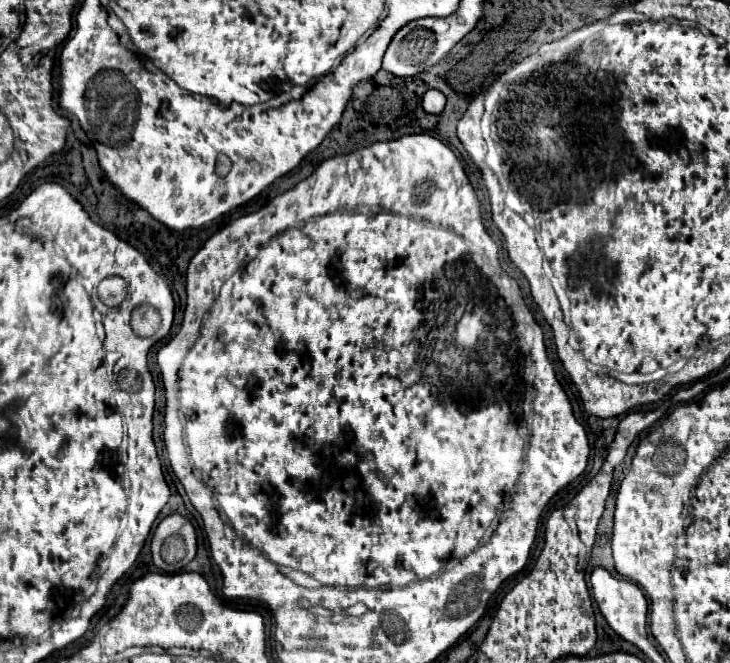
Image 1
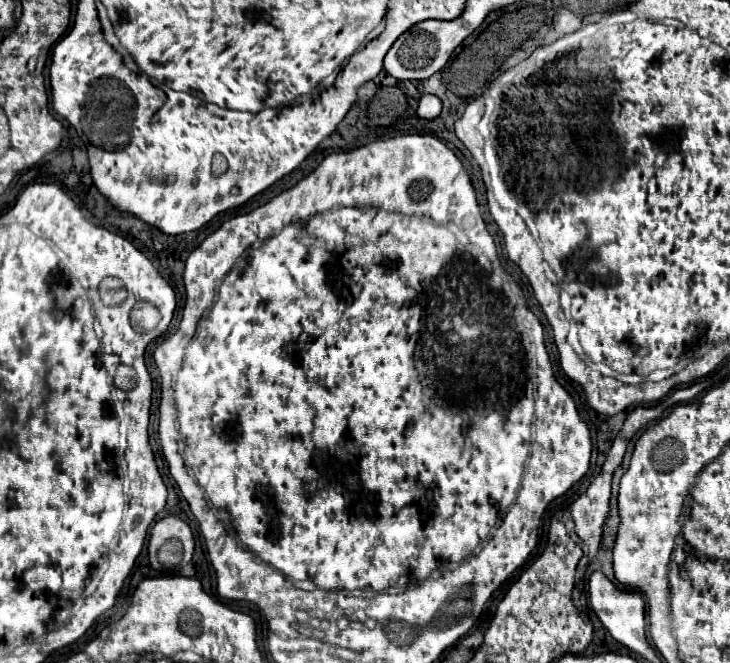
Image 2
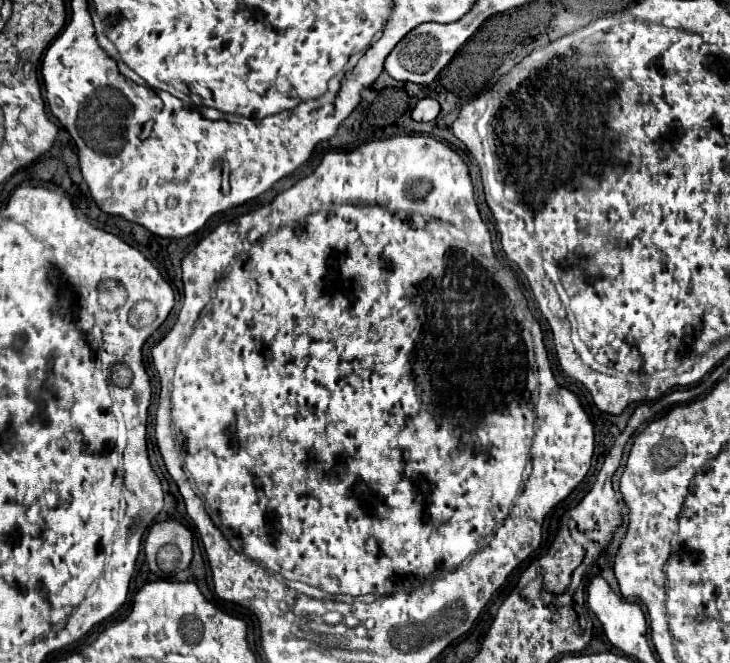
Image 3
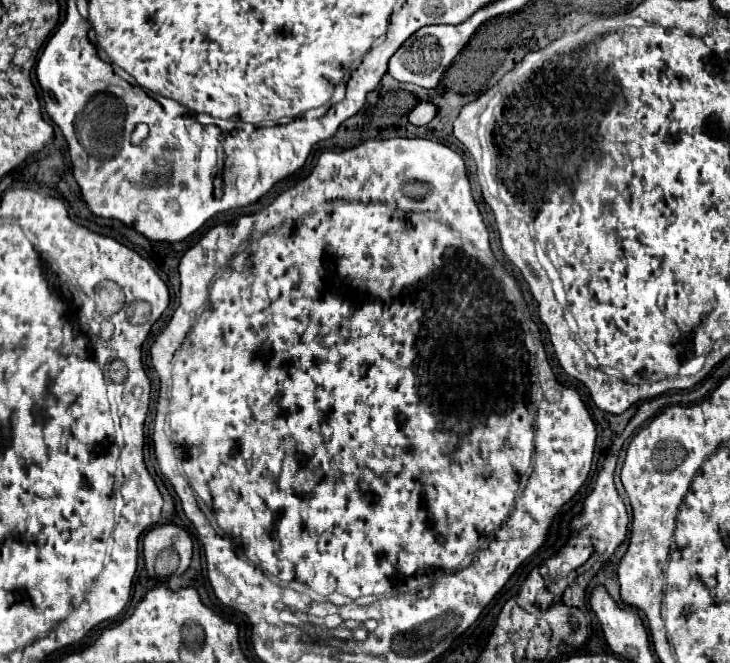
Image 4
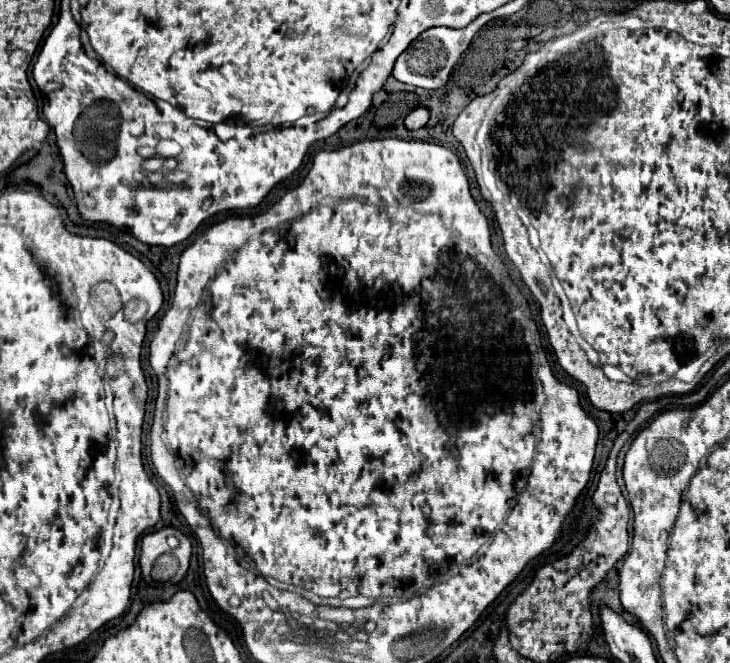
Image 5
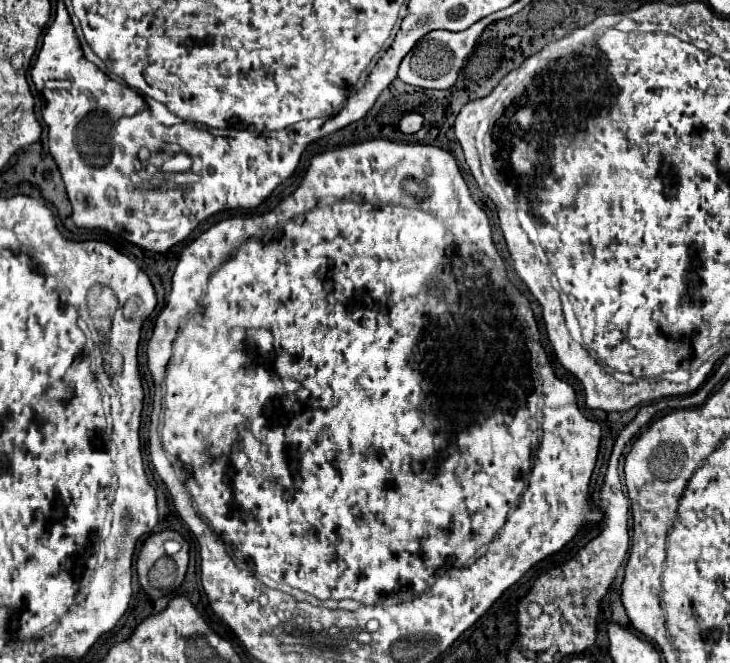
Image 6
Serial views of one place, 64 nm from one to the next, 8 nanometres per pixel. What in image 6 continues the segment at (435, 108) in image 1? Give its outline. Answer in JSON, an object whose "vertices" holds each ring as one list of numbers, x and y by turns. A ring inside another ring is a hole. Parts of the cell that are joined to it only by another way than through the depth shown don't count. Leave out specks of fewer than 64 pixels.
{"vertices":[[410,112,400,120,400,130,404,134,414,134,422,128,422,124,424,124,424,116,418,114,418,112]]}

